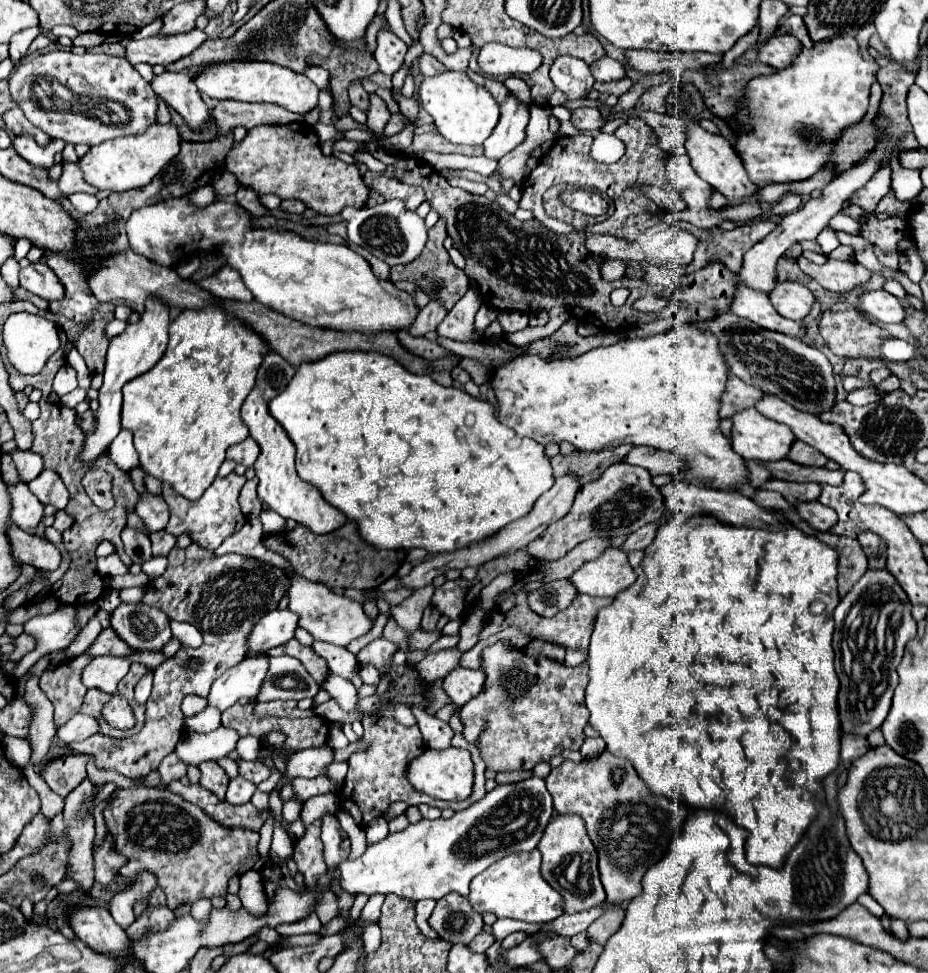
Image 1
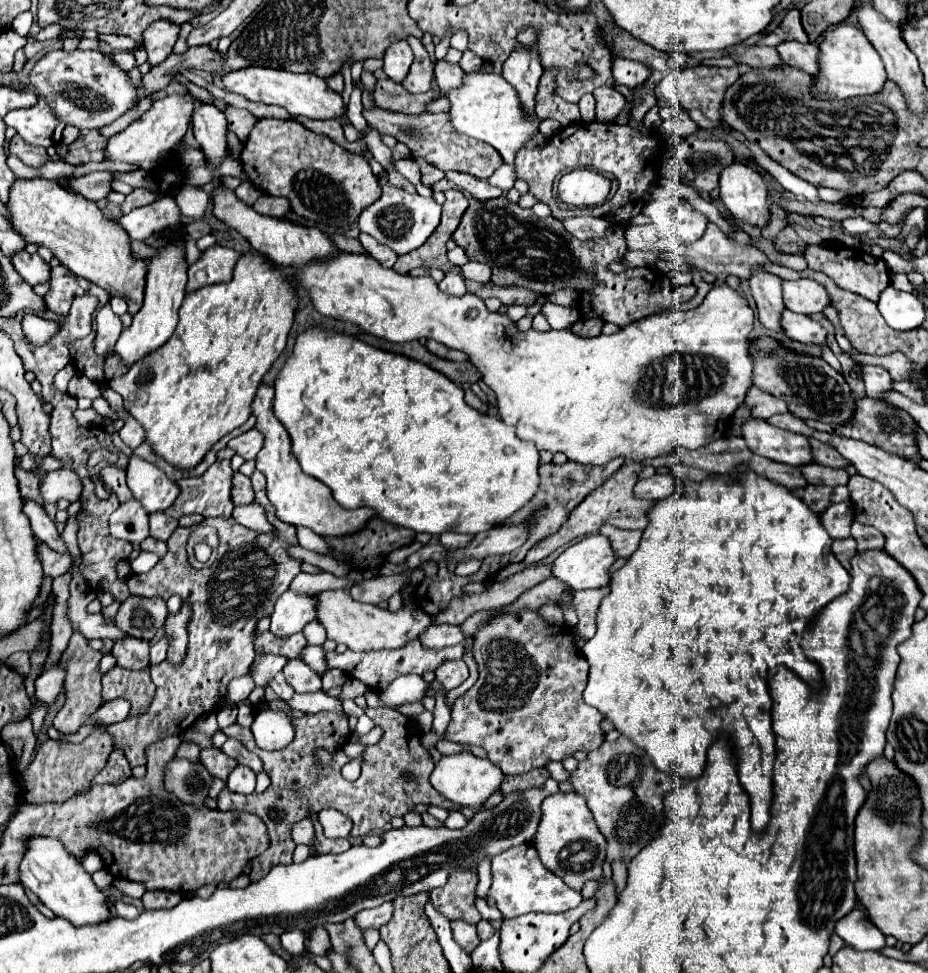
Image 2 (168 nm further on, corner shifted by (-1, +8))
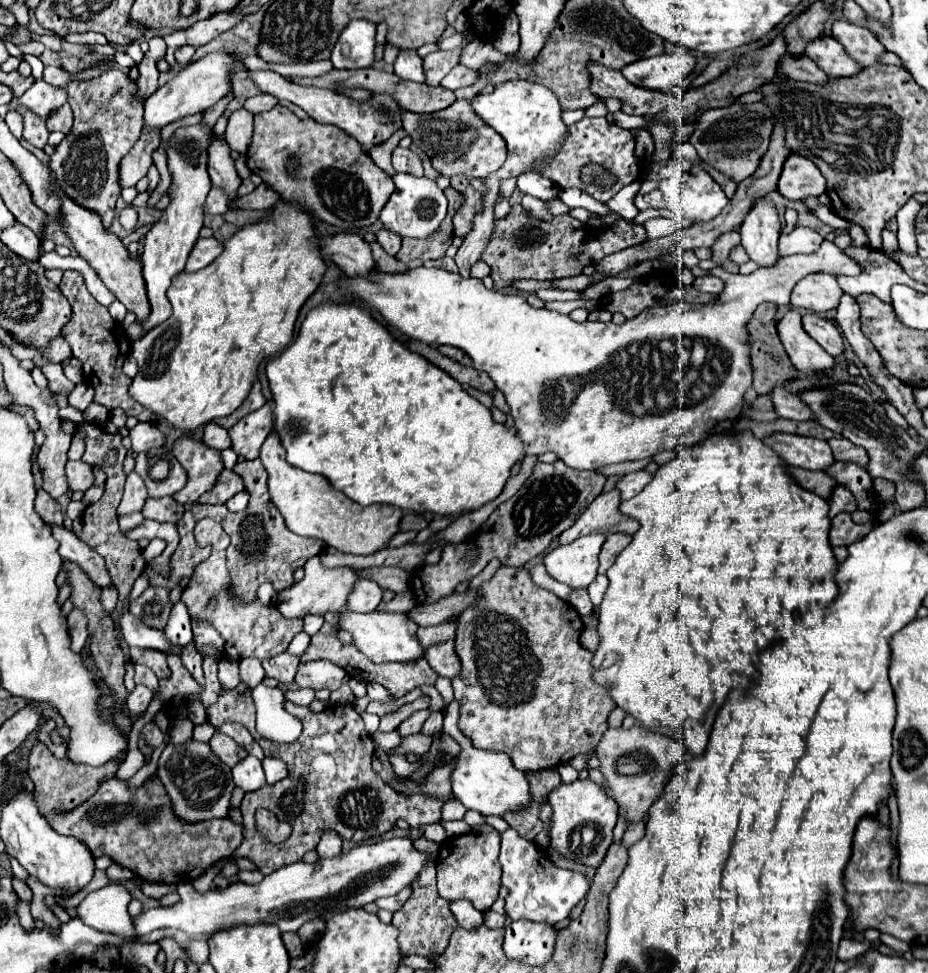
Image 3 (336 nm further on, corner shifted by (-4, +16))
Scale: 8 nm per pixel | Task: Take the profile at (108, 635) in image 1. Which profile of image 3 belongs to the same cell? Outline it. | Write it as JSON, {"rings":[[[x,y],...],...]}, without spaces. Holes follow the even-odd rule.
{"rings":[[[131,648],[131,660],[133,664],[143,664],[151,668],[159,678],[169,678],[169,666],[167,666],[167,656],[157,650],[141,650],[141,648]]]}

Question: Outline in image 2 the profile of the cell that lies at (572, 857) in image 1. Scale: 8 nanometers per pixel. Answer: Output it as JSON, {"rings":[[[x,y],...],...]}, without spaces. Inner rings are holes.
{"rings":[[[556,792],[548,796],[542,802],[542,820],[532,842],[538,850],[542,864],[576,892],[582,892],[588,880],[602,878],[602,864],[606,858],[606,838],[600,834],[582,796],[574,792],[568,794]]]}

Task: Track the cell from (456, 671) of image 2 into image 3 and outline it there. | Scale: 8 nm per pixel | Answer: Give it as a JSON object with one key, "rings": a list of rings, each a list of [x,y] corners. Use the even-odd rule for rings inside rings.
{"rings":[[[453,640],[431,644],[429,648],[425,648],[425,660],[439,676],[445,676],[445,678],[455,678],[461,670],[461,662],[455,652]]]}

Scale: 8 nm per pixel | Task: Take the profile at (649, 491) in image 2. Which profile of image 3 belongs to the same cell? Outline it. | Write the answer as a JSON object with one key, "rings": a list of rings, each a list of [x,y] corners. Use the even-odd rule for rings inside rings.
{"rings":[[[643,470],[631,472],[631,474],[623,476],[623,478],[615,484],[615,488],[621,492],[621,500],[629,500],[629,498],[637,496],[651,478],[653,478],[653,476],[647,474],[647,472],[643,472]]]}

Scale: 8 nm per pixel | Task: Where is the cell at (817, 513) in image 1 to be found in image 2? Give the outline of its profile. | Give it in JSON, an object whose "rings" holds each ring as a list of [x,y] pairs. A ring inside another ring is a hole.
{"rings":[[[832,504],[822,512],[820,516],[822,526],[826,532],[836,538],[848,538],[850,536],[850,524],[852,524],[852,506],[850,504]]]}

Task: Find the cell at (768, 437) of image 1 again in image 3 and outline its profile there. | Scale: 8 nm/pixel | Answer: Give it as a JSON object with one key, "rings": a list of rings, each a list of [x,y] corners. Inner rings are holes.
{"rings":[[[773,434],[765,438],[765,444],[769,444],[789,466],[805,470],[825,470],[835,462],[833,452],[825,440],[797,434]]]}

